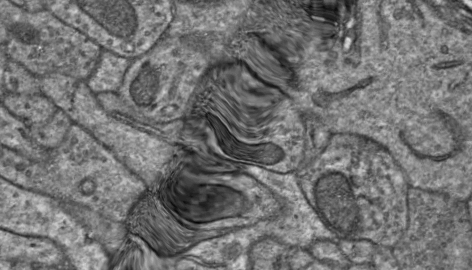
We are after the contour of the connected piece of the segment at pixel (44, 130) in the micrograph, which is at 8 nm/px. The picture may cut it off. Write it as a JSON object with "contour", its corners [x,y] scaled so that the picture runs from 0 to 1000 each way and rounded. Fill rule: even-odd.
{"contour":[[[123,400],[100,456],[68,463],[61,489],[78,537],[110,559],[133,526],[153,456],[140,419]]]}

